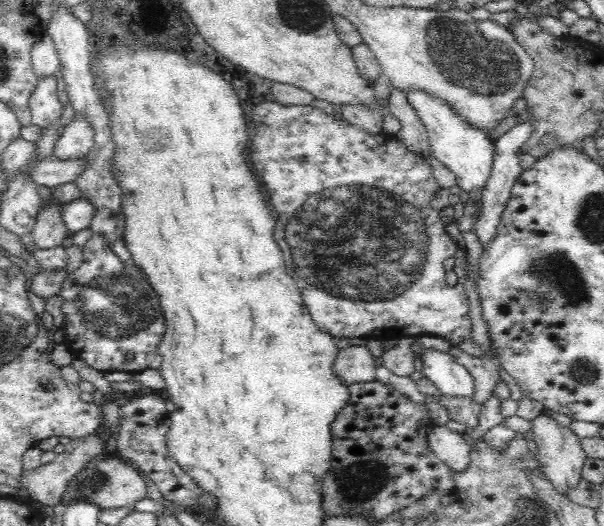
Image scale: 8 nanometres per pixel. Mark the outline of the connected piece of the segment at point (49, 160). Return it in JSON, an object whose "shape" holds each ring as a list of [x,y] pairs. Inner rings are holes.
{"shape":[[[55,156],[46,157],[29,172],[29,176],[41,186],[52,187],[73,182],[86,167],[85,156],[66,158],[66,160],[60,160]]]}

